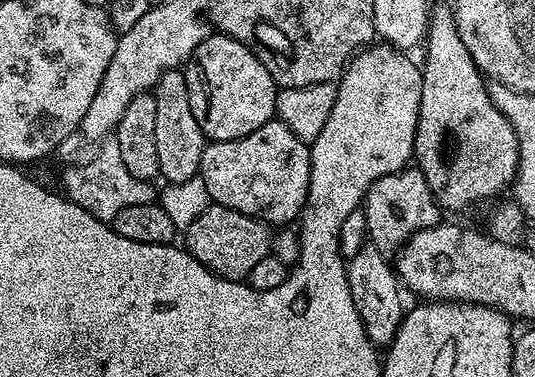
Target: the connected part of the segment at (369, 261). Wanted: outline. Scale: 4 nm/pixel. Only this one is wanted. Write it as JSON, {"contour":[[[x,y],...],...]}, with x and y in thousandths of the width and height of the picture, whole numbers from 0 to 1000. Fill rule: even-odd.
{"contour":[[[682,645],[662,682],[652,684],[647,706],[650,772],[658,772],[658,804],[665,804],[665,836],[673,836],[673,857],[680,857],[680,878],[703,920],[727,918],[755,838],[753,769],[748,764],[738,706],[731,695],[727,703],[721,682],[723,674],[703,658],[697,645]]]}

